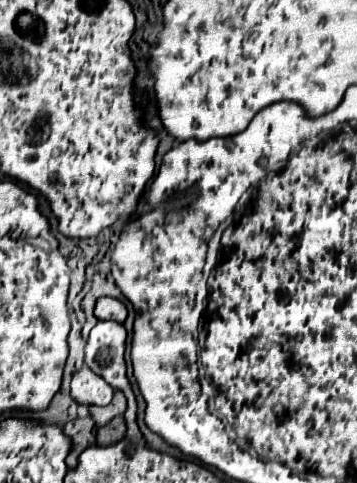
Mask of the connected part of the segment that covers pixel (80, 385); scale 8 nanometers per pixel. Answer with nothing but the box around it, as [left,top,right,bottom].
[71,366,113,406]

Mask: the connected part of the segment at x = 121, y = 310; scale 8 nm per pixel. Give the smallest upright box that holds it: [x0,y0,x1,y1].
[95,298,127,322]

